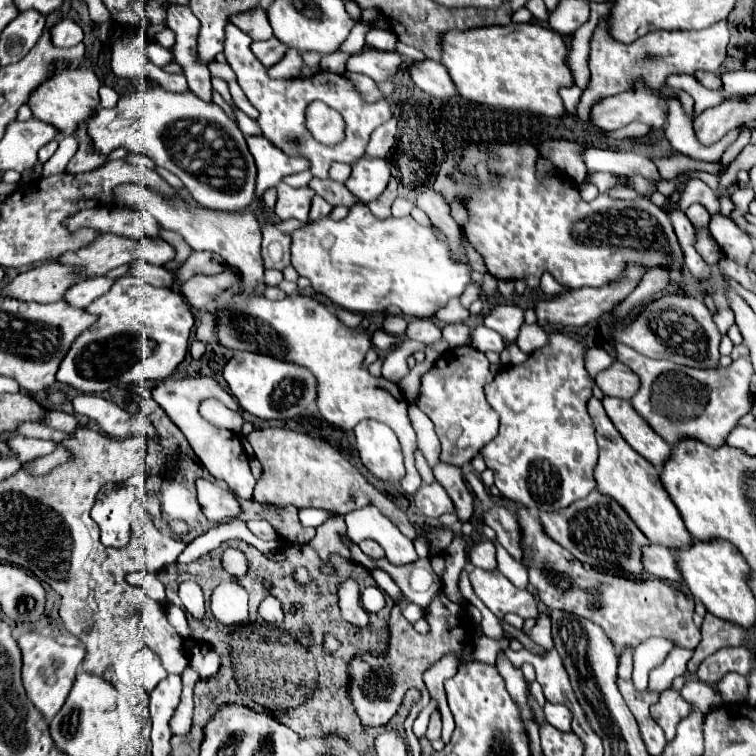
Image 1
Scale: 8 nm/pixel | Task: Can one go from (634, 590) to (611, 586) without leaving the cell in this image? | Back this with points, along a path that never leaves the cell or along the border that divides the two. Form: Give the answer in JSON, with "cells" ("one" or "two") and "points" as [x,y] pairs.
{"cells":"one","points":[[623,586]]}

